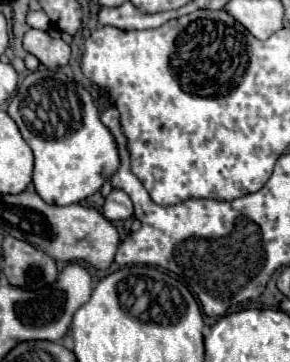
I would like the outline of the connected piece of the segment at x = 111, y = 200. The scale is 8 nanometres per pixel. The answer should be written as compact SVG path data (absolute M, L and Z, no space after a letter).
M114 189L114 191L106 197L102 215L104 215L108 221L126 221L126 219L130 219L130 217L134 215L134 205L132 205L130 197L128 197L124 191Z

